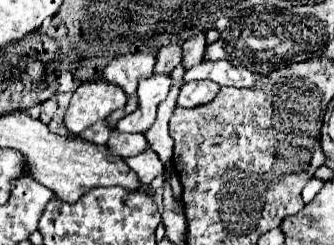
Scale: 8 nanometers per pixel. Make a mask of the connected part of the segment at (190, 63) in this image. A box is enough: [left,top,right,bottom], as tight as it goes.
[182,33,206,69]

